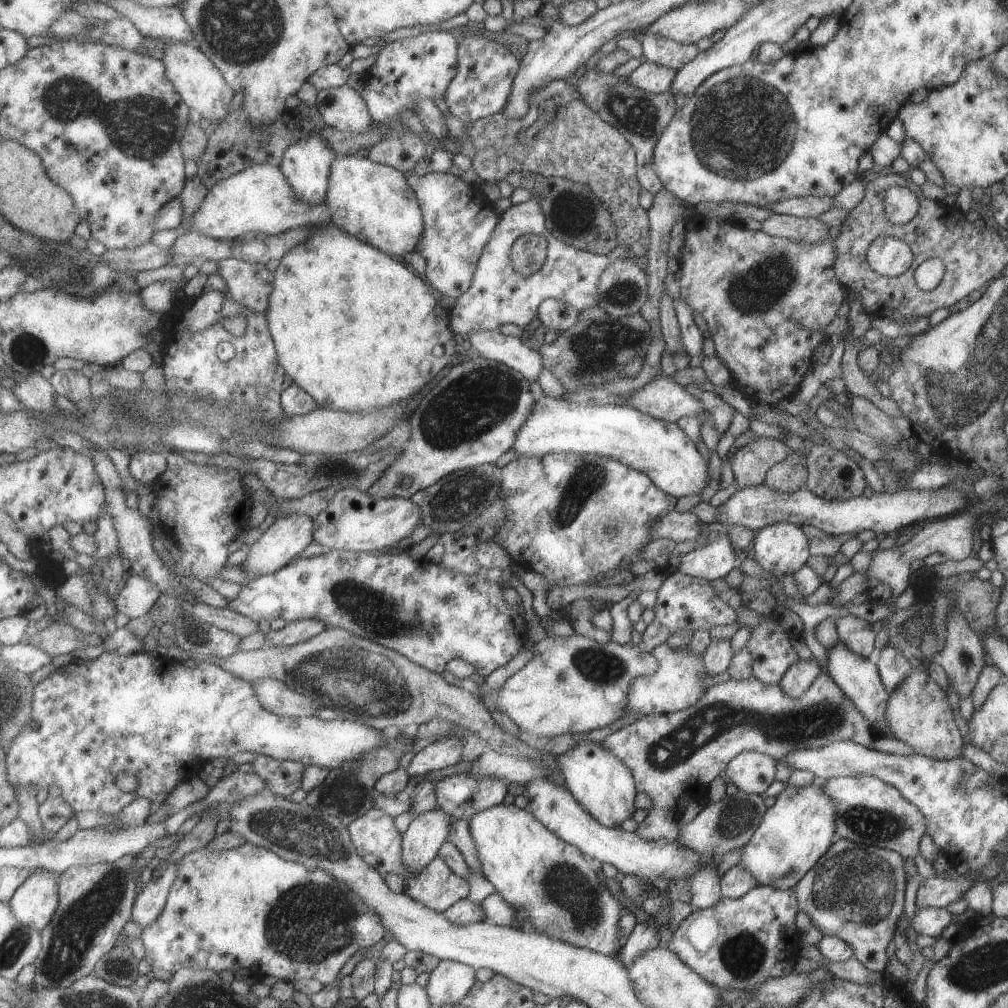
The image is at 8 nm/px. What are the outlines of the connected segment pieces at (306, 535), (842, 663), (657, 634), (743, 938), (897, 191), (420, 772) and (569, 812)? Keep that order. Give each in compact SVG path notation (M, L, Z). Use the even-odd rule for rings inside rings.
M296 512L296 514L280 518L270 526L261 539L258 539L251 546L249 555L244 562L244 568L254 579L277 573L288 566L294 558L298 558L315 541L314 529L314 517L308 516L308 514L298 514Z
M840 640L832 650L826 650L826 654L828 656L828 674L842 689L842 692L858 706L858 710L862 710L868 716L872 727L875 726L878 730L882 730L885 736L895 738L888 726L888 718L886 718L886 702L890 698L890 693L884 688L876 665L868 657L860 656L860 654L846 648Z
M680 570L672 573L671 576L664 580L664 584L657 590L655 618L648 624L643 633L642 642L637 644L640 652L652 652L660 644L666 643L666 640L680 632L680 630L704 630L704 628L712 628L712 626L720 626L721 624L739 624L738 613L720 598L720 594L716 594L714 588L710 585L710 581L700 577L688 576L682 574Z
M758 885L740 898L721 897L714 906L704 910L693 909L673 932L670 942L665 945L684 964L698 971L707 983L720 990L752 990L768 978L782 978L794 972L802 950L803 940L796 927L798 906L793 888L782 890L770 885Z
M890 186L884 190L884 212L892 224L902 226L910 223L918 214L919 200L914 192L903 186Z
M448 737L421 750L407 768L411 776L424 776L454 766L464 758L465 742L458 737Z
M541 777L529 782L524 794L529 800L529 808L554 832L558 832L566 842L581 848L590 858L616 866L624 874L638 876L652 883L656 878L665 876L678 880L682 876L694 876L702 870L702 856L699 852L669 840L644 840L638 834L624 831L622 828L608 828L600 824L590 811L576 798L573 791L560 786L550 778Z

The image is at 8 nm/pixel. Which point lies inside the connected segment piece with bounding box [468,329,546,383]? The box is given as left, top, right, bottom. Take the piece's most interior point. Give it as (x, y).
(493, 344)

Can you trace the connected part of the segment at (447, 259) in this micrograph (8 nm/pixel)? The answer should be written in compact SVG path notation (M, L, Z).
M431 170L427 175L420 176L412 172L409 180L425 209L426 236L419 250L428 260L424 278L445 296L459 300L476 280L480 258L500 224L501 215L480 185L468 184L456 174Z

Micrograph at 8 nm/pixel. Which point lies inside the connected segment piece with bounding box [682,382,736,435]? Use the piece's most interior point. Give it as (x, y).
(719, 409)

